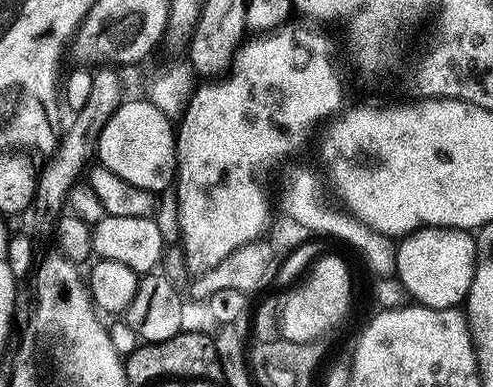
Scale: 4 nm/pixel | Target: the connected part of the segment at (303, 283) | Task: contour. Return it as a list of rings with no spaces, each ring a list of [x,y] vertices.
[[[327,252],[319,256],[308,269],[304,276],[286,293],[285,306],[282,317],[279,319],[281,329],[281,340],[304,343],[305,341],[316,341],[325,338],[329,329],[334,329],[350,313],[350,300],[354,297],[354,281],[350,278],[350,269],[346,261],[336,254]]]

